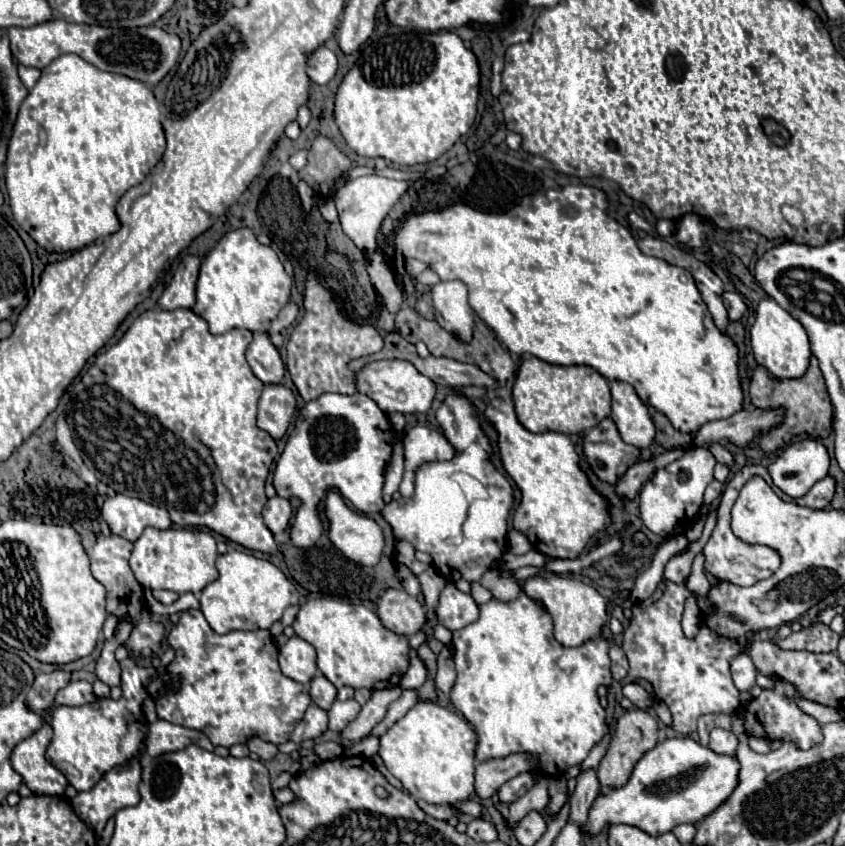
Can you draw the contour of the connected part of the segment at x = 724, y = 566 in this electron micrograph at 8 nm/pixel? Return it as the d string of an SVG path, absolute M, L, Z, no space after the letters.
M746 465L742 467L726 485L720 507L718 507L718 525L712 531L712 537L704 545L704 555L706 555L706 571L716 579L716 581L730 581L736 585L754 585L760 579L768 579L778 567L780 567L780 557L774 549L762 547L762 545L748 545L740 541L738 537L728 537L730 529L730 505L736 501L742 485L752 477L752 475L764 475L768 479L768 471L762 465Z

